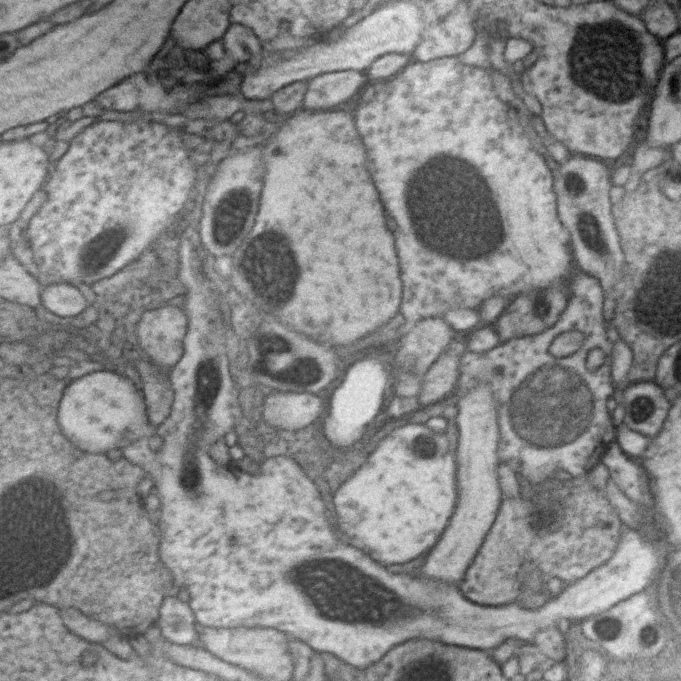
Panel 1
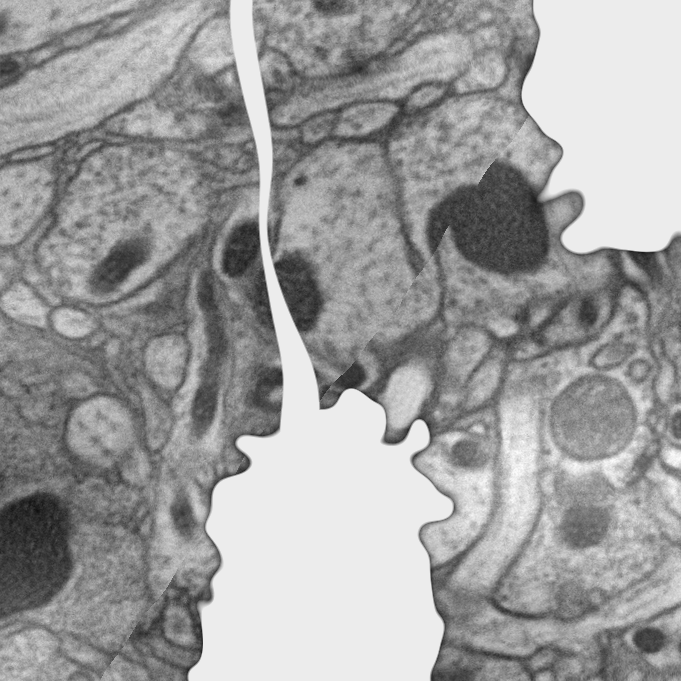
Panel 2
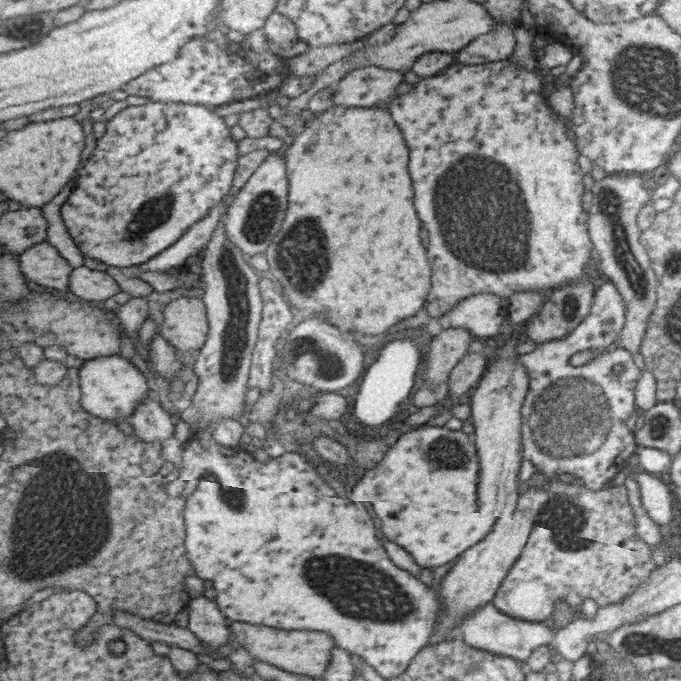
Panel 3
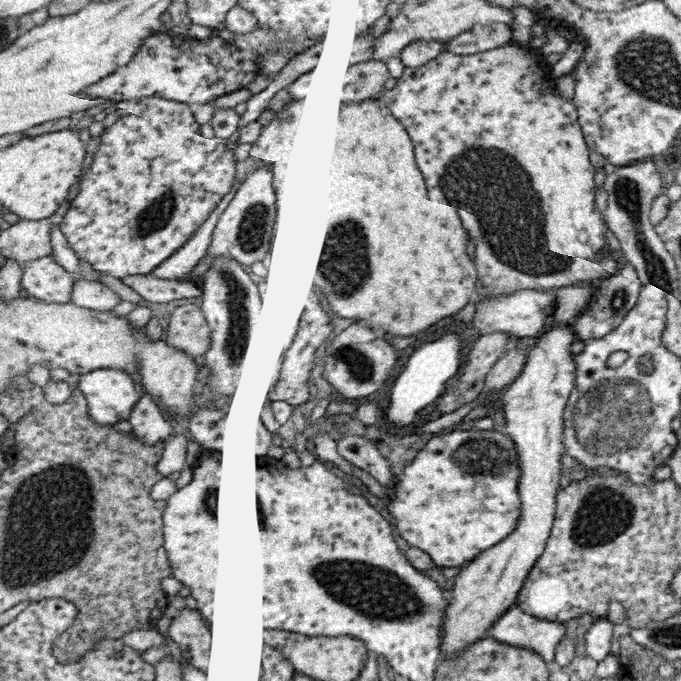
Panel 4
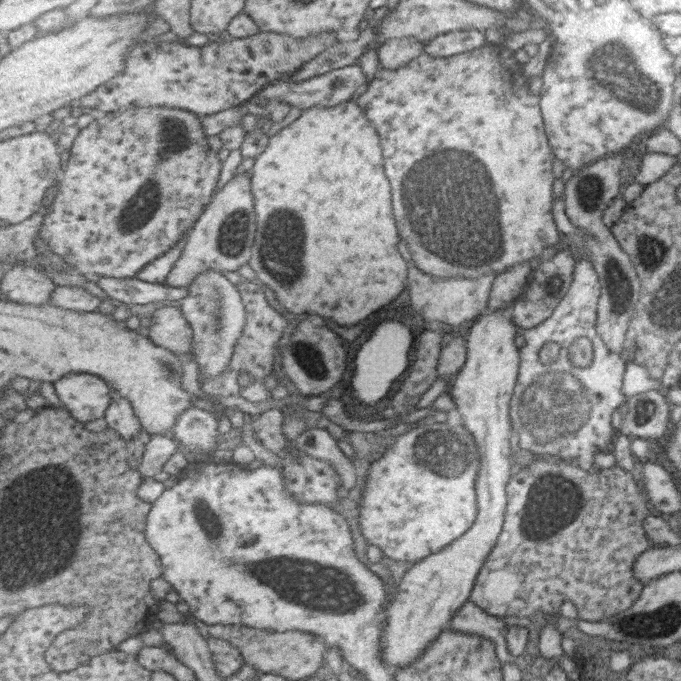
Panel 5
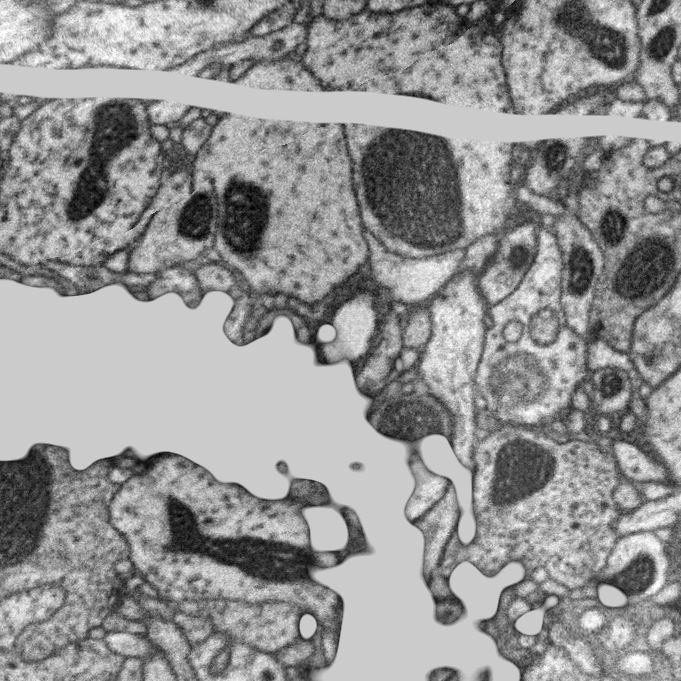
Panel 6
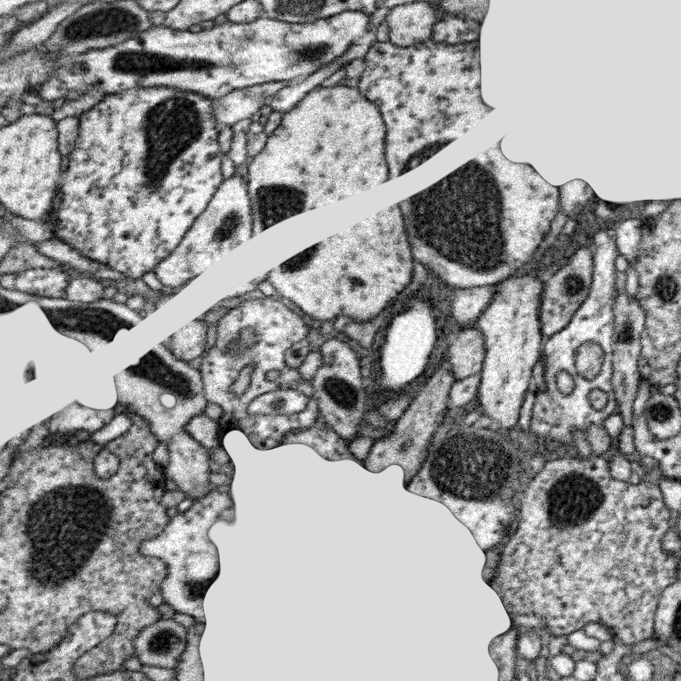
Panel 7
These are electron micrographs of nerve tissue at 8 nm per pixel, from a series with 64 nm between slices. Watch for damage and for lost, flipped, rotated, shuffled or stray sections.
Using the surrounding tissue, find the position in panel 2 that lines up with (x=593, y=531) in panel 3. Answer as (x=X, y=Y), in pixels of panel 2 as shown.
(x=623, y=530)

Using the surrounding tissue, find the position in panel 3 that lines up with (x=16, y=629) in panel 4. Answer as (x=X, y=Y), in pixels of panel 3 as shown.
(x=35, y=618)

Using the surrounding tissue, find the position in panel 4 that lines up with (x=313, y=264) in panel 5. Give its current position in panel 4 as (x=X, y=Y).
(x=379, y=269)

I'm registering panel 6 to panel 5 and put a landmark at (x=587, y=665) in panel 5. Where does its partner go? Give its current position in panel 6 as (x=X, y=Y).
(x=555, y=626)

